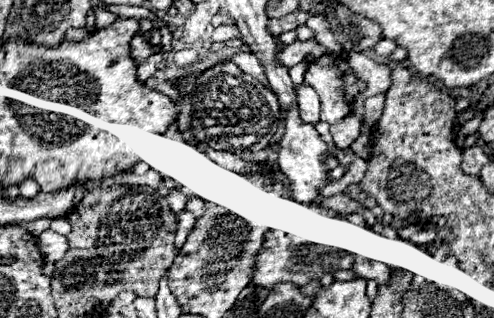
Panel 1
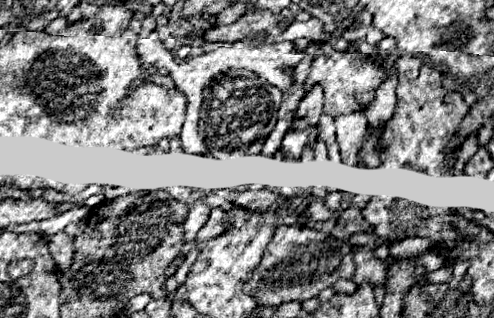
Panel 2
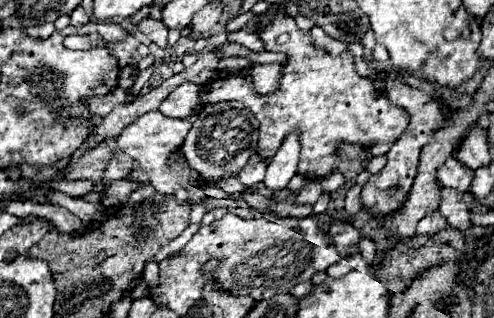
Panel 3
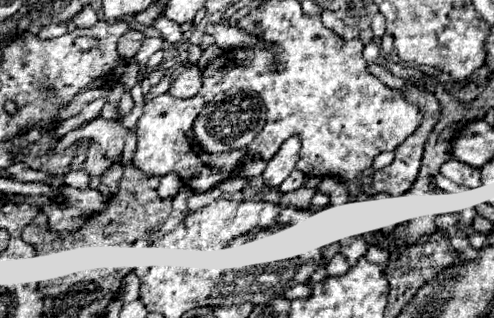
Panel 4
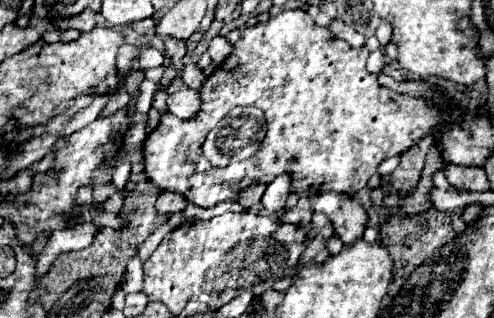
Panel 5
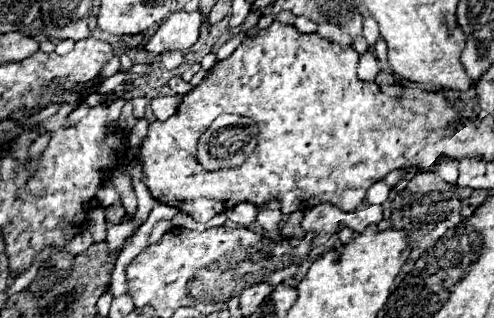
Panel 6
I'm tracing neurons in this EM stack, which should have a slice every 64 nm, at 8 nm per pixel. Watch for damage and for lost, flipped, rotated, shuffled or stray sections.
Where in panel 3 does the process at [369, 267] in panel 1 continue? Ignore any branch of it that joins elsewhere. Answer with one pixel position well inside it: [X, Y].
[344, 236]

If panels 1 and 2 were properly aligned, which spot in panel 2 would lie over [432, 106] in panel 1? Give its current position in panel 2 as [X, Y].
[441, 102]

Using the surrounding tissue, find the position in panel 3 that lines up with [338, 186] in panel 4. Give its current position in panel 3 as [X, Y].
[335, 197]

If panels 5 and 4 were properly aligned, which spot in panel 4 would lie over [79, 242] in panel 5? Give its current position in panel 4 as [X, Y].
[75, 229]

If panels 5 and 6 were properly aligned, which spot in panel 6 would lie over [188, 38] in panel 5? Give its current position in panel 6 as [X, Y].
[180, 48]

